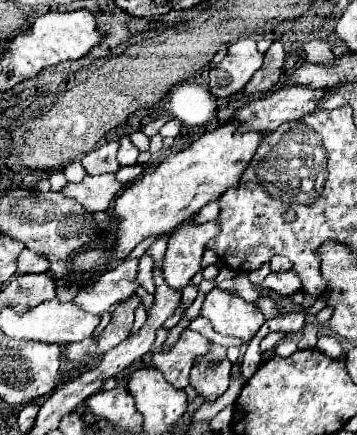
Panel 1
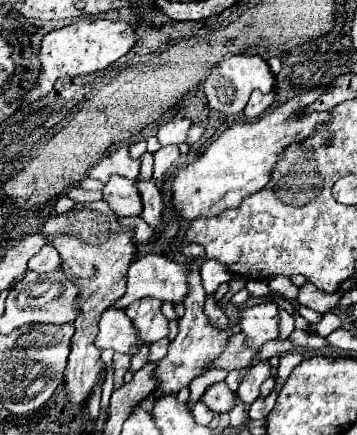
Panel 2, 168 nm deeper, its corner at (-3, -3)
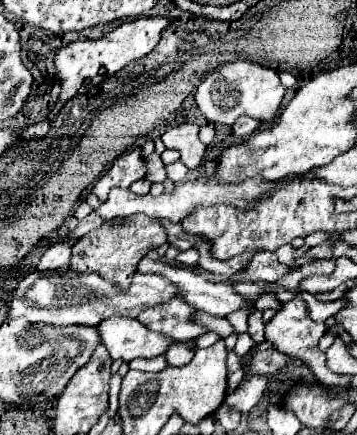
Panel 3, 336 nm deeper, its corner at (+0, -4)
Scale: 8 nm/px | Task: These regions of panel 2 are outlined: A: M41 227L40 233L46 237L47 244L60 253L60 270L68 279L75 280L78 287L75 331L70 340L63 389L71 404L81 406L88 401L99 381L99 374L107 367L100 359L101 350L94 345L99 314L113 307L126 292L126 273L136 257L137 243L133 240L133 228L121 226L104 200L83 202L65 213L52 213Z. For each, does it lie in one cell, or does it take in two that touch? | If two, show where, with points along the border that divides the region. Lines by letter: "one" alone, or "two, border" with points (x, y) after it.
A: one

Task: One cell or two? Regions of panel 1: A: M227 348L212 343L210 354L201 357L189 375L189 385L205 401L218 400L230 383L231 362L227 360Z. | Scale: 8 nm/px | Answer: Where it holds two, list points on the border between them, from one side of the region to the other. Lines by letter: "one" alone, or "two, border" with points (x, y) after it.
A: one

